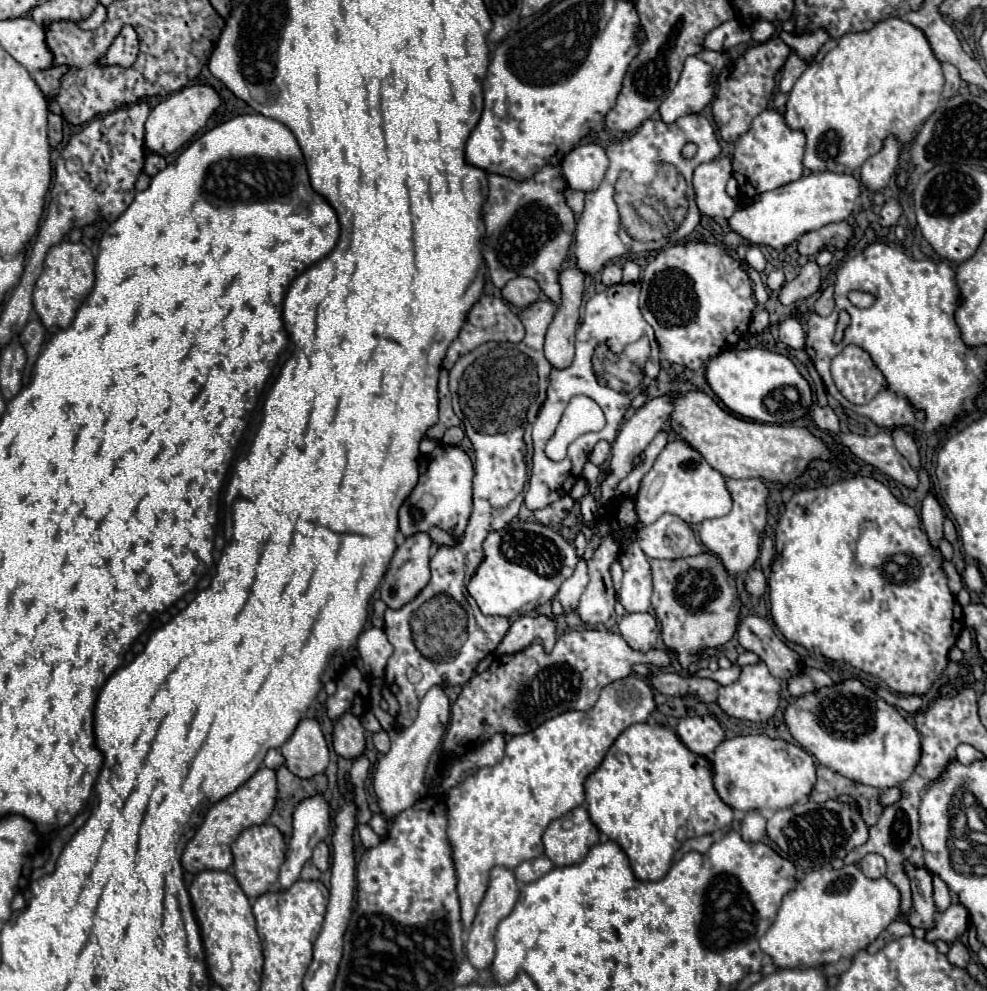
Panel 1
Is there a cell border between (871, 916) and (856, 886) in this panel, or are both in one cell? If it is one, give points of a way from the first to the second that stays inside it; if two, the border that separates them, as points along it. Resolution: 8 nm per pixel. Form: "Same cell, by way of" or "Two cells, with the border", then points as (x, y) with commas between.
Same cell, by way of (856, 902)

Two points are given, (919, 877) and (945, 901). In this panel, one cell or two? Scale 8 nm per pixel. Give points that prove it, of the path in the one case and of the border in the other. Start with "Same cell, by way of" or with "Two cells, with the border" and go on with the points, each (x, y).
Two cells, with the border (933, 875), (934, 902), (939, 912)

